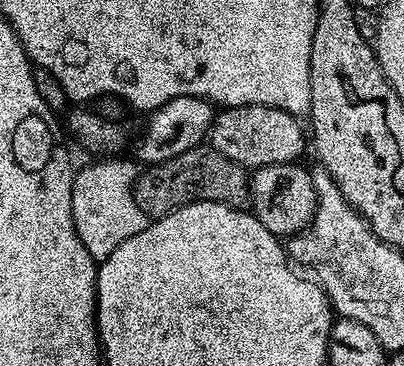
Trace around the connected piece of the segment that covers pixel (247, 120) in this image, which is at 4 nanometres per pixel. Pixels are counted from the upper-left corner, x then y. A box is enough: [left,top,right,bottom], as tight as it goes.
[208,106,307,170]

